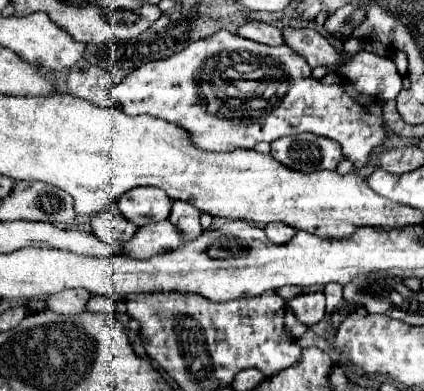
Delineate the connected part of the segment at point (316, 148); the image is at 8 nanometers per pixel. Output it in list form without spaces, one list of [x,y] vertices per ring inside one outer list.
[[[297,134],[293,138],[279,138],[271,144],[271,156],[283,166],[299,172],[335,170],[341,160],[341,150],[329,138],[315,134]]]

